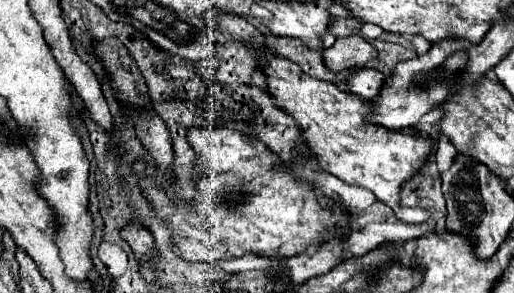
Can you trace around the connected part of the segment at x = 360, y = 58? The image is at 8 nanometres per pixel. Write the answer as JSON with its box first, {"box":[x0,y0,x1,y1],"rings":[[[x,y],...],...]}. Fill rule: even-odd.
{"box":[323,35,377,71],"rings":[[[349,35],[349,37],[339,37],[333,47],[323,51],[325,65],[331,71],[341,71],[347,67],[355,65],[365,65],[371,59],[377,59],[377,49],[365,41],[359,35]]]}

